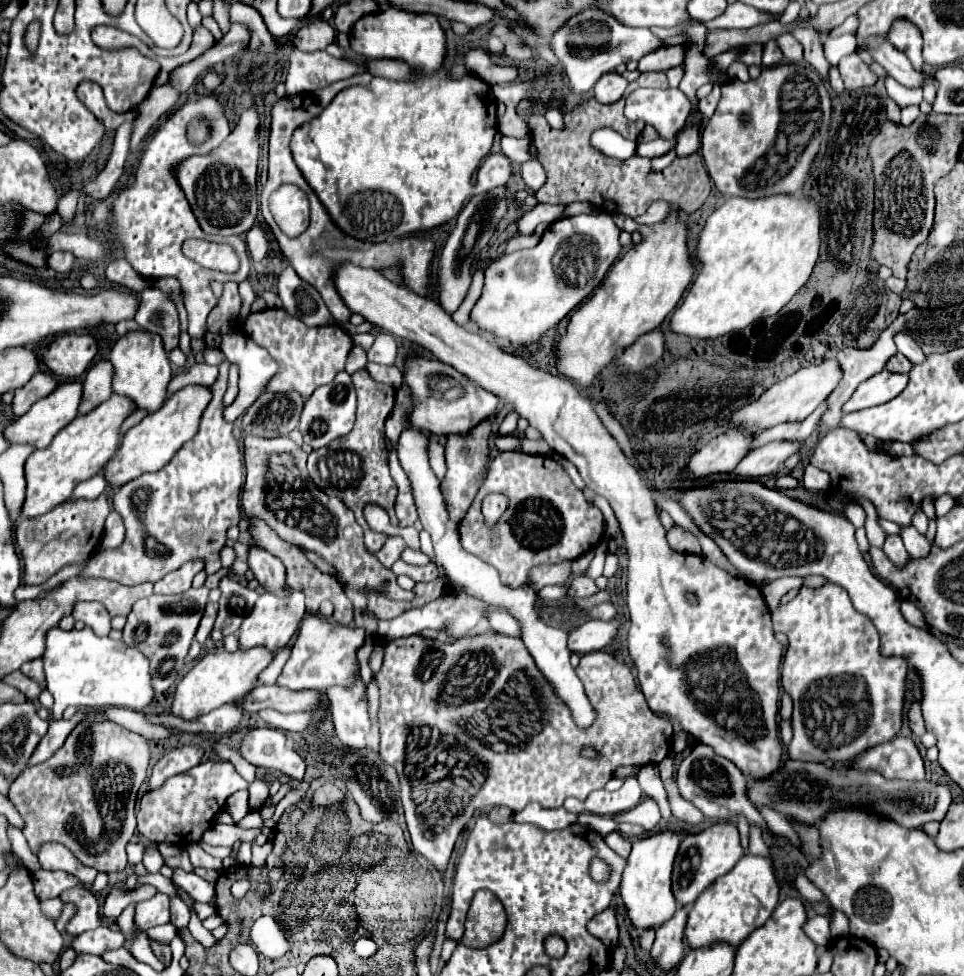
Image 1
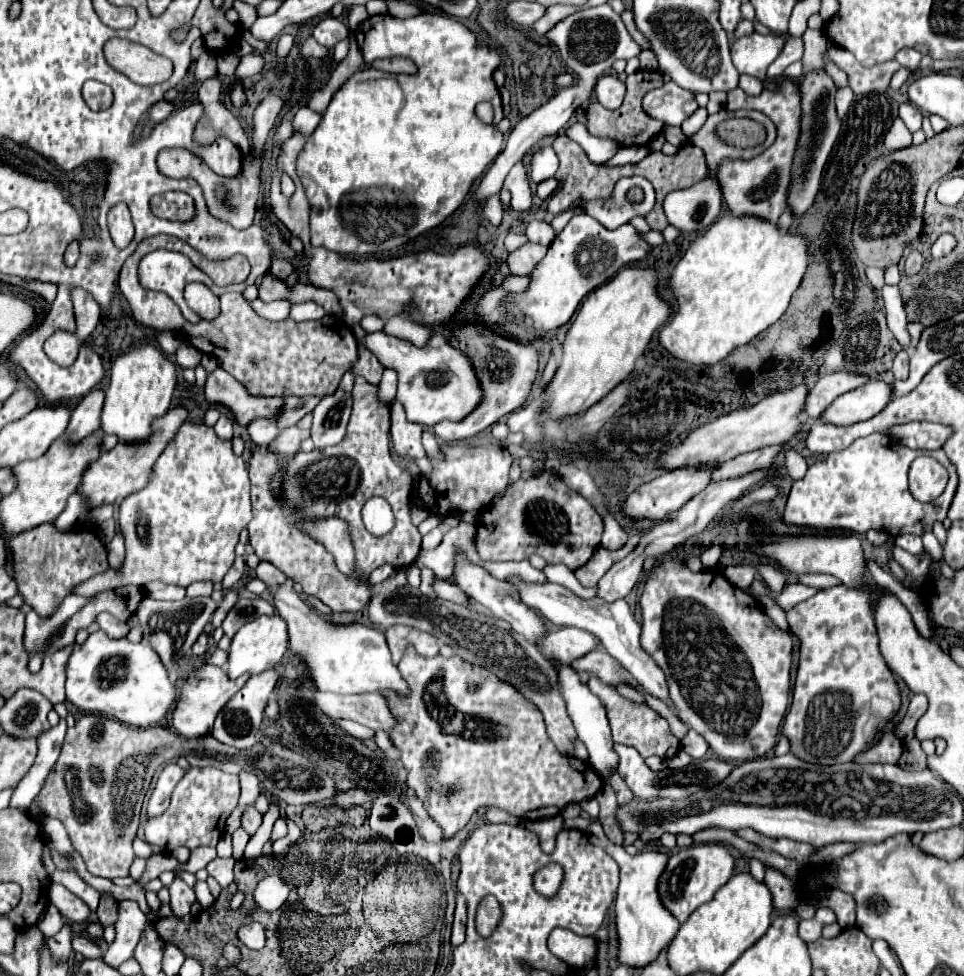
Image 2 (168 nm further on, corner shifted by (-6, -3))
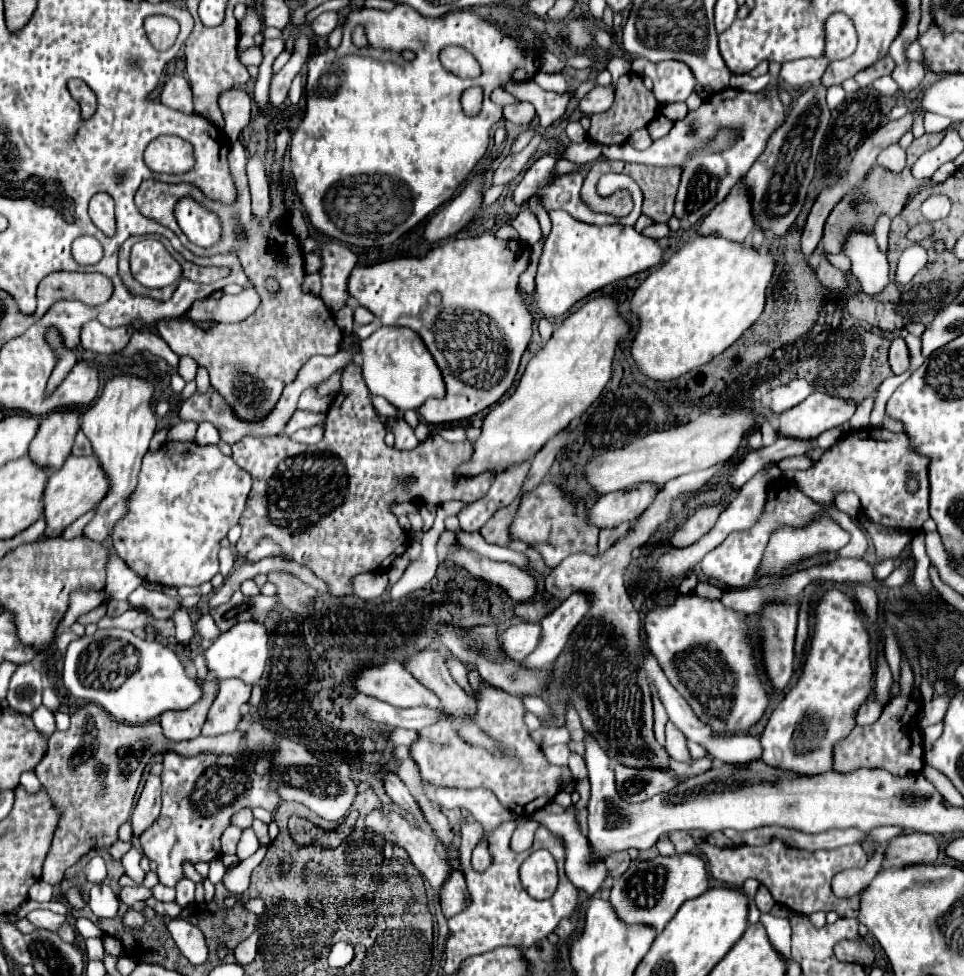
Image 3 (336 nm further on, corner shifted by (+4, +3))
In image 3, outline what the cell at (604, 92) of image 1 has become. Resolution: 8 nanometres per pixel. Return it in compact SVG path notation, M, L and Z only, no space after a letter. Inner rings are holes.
M596 85L586 97L580 99L580 111L584 115L594 115L594 113L602 113L606 111L614 101L614 93L612 93L612 87L600 87Z

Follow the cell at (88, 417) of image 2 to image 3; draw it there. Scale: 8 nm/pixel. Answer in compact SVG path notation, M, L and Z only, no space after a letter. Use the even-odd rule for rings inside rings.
M56 411L40 421L36 437L30 441L28 455L38 467L60 469L72 451L78 433L78 413Z

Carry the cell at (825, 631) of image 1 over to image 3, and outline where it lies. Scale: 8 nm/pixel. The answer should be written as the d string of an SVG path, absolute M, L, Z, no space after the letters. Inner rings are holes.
M828 591L816 607L810 655L800 679L774 709L760 737L762 761L802 777L830 771L832 747L854 729L854 715L872 693L872 681L874 669L864 617L856 611L856 603L848 595Z

